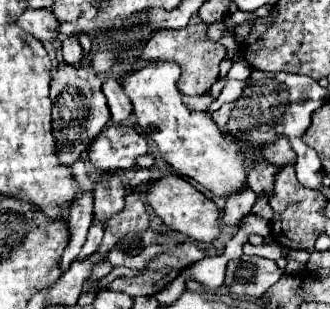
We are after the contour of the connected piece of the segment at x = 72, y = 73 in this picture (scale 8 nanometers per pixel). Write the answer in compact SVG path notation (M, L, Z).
M60 64L60 68L52 72L50 100L52 100L52 128L54 138L58 142L58 156L64 164L72 164L86 150L92 138L98 136L102 128L110 122L110 110L102 94L102 78L90 68Z

